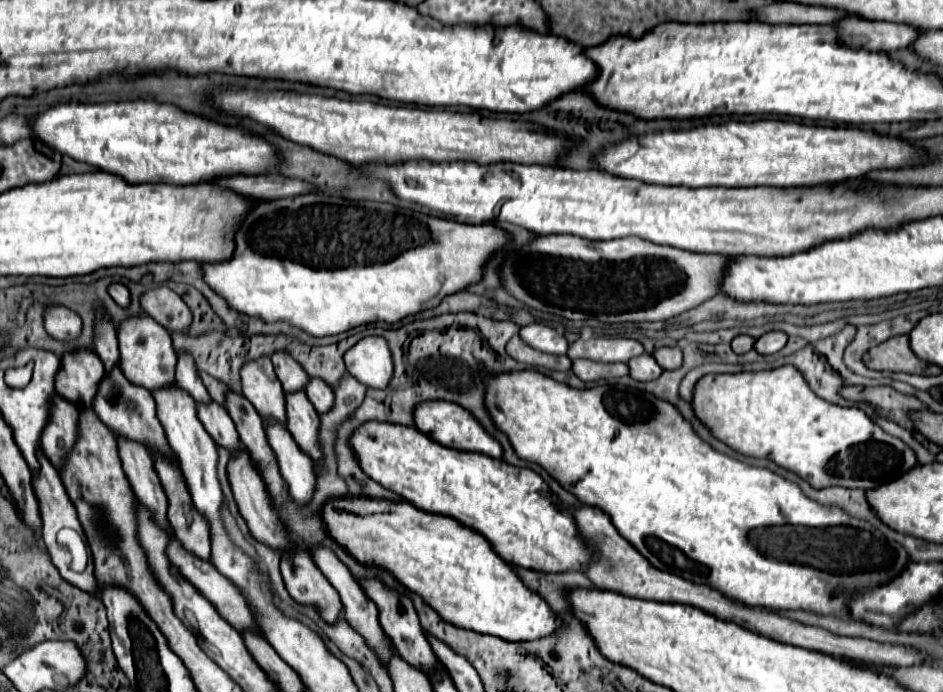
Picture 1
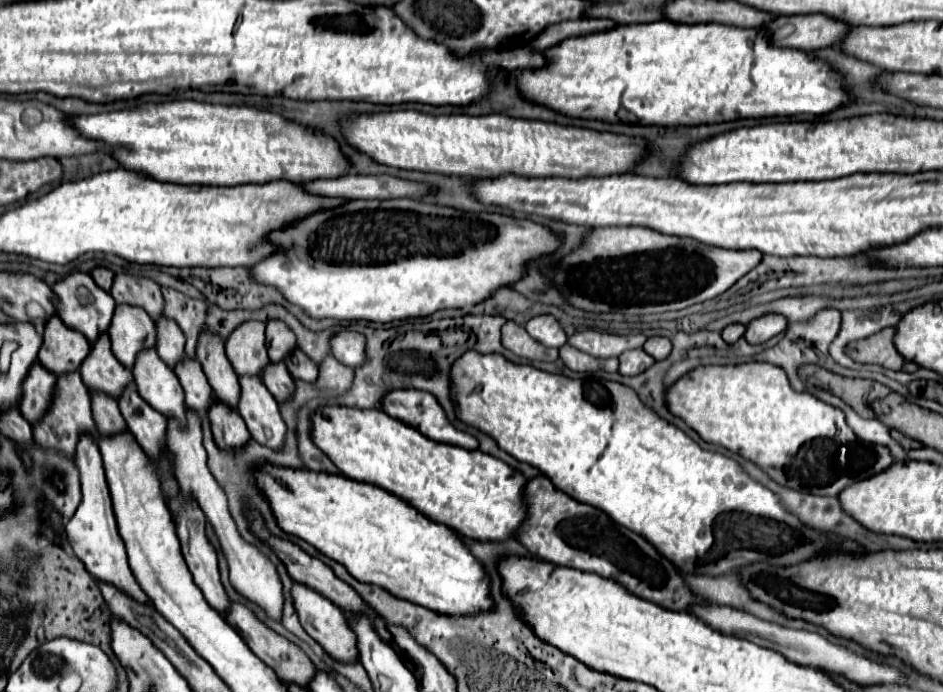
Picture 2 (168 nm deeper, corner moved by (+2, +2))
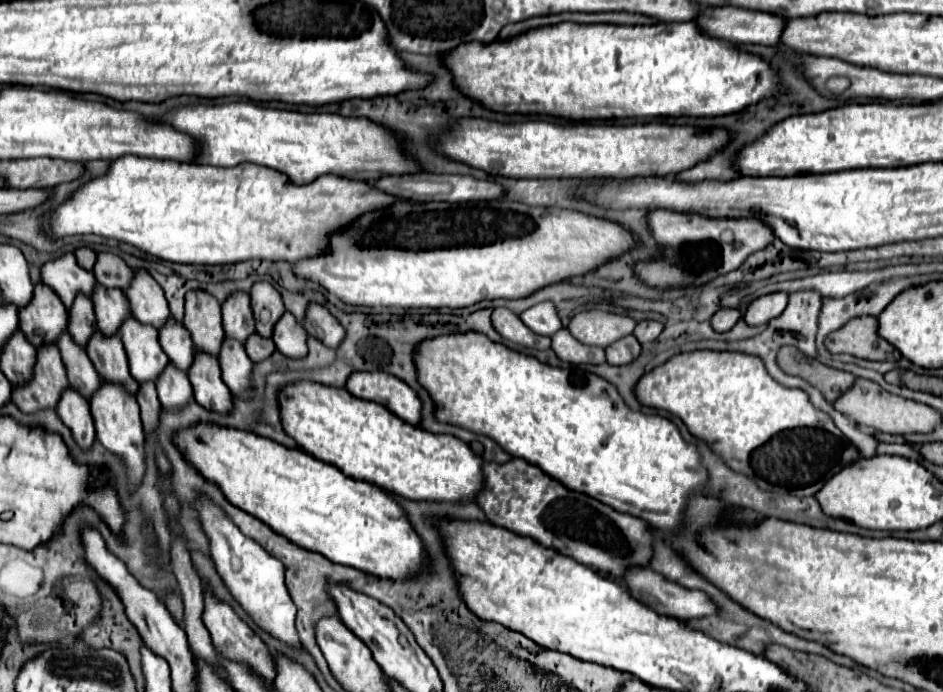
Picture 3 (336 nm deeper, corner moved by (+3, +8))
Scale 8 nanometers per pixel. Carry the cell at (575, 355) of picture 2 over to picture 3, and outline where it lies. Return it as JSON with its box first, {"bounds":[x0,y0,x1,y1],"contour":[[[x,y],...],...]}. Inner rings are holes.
{"bounds":[552,329,606,365],"contour":[[[560,329],[558,333],[552,335],[552,349],[554,353],[566,361],[566,363],[592,363],[592,365],[600,365],[606,361],[604,349],[598,347],[590,347],[590,345],[582,345],[578,339],[574,339],[570,335],[568,329]]]}

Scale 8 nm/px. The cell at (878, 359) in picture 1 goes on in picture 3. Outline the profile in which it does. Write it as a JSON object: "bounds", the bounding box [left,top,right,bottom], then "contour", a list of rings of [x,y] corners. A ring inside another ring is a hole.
{"bounds":[826,317,892,361],"contour":[[[858,317],[848,321],[842,329],[830,333],[826,337],[826,347],[830,353],[850,353],[860,359],[888,361],[892,347],[876,331],[876,317]]]}

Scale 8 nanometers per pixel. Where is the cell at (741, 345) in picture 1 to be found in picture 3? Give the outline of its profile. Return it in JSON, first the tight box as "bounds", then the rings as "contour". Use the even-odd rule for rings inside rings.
{"bounds":[712,309,742,331],"contour":[[[720,309],[712,319],[712,327],[716,331],[730,331],[738,321],[742,319],[742,313],[738,309]]]}

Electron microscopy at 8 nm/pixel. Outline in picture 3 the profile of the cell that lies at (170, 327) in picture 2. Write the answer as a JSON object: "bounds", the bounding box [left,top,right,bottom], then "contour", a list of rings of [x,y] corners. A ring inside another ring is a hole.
{"bounds":[124,271,172,331],"contour":[[[136,271],[134,283],[124,293],[130,301],[134,317],[144,325],[152,325],[154,329],[160,331],[172,317],[162,287],[152,279],[150,273]]]}

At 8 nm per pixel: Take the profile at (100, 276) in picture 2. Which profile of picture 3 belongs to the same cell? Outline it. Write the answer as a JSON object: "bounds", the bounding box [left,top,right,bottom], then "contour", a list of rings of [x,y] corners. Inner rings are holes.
{"bounds":[76,247,96,271],"contour":[[[82,247],[76,251],[76,259],[78,259],[78,265],[84,267],[86,271],[92,271],[94,265],[96,265],[96,253],[88,247]]]}

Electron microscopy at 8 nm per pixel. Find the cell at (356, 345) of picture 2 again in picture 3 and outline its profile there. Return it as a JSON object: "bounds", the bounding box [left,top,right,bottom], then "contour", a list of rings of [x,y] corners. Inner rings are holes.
{"bounds":[304,303,346,349],"contour":[[[316,303],[308,307],[308,315],[306,315],[304,329],[312,337],[320,339],[330,349],[336,349],[342,343],[342,339],[346,337],[344,327],[324,307],[320,307]]]}

